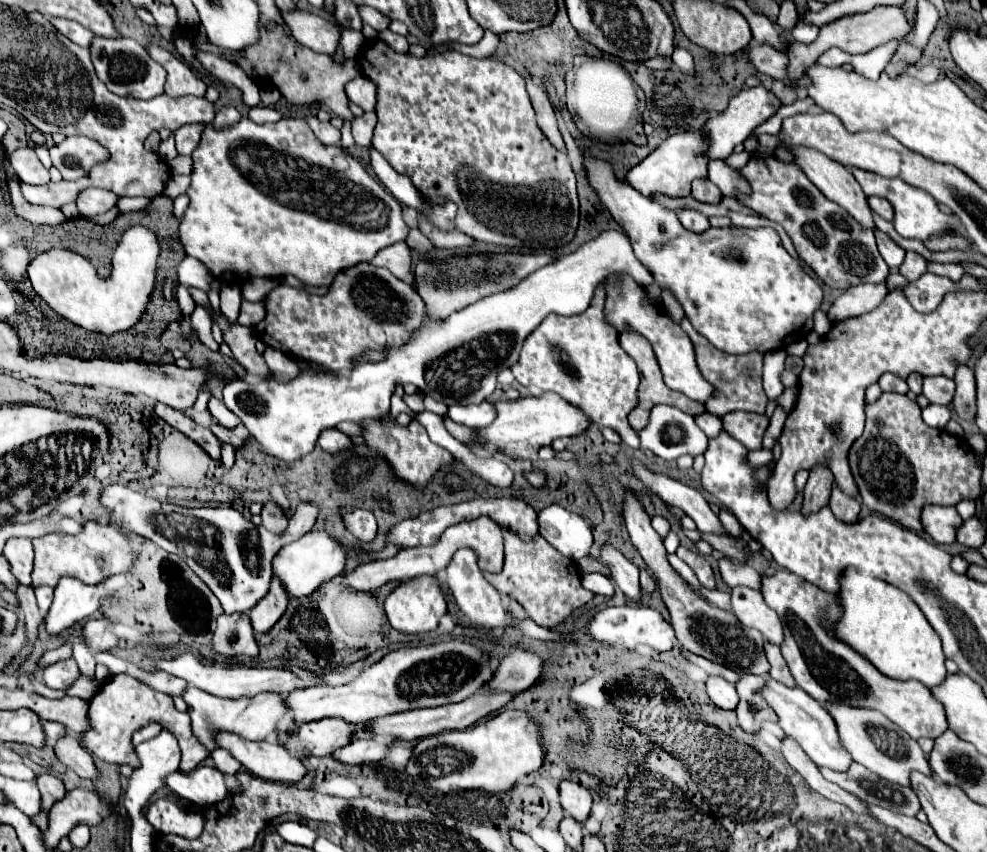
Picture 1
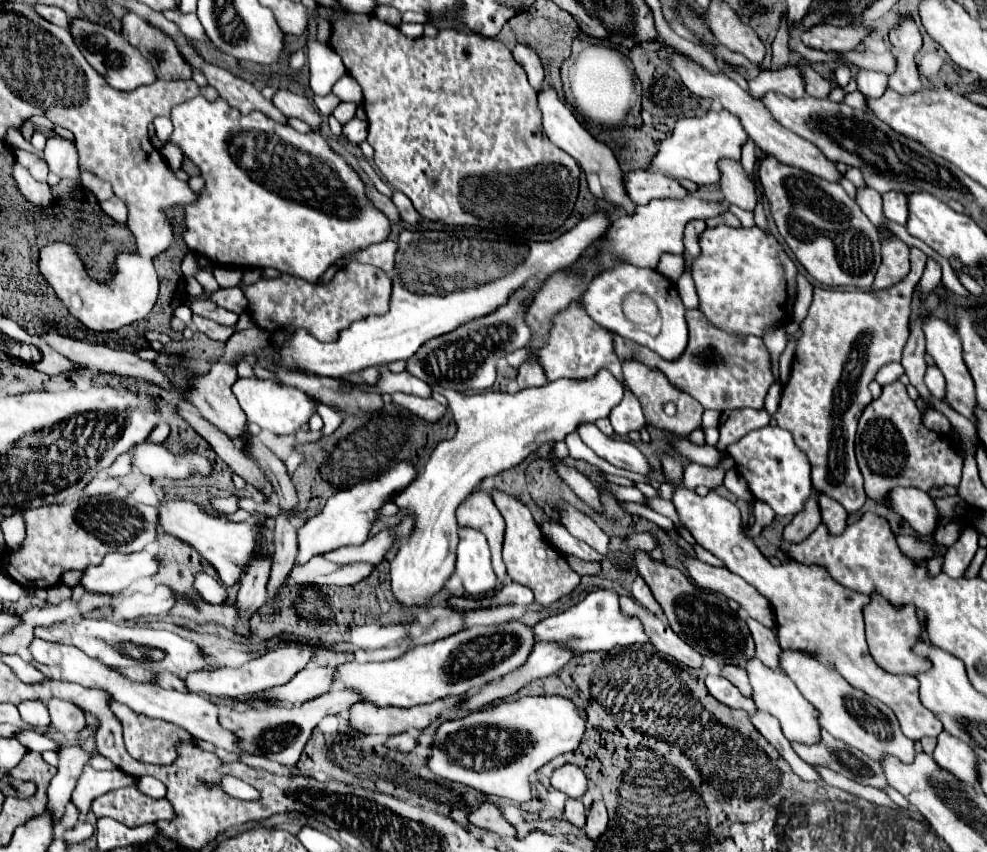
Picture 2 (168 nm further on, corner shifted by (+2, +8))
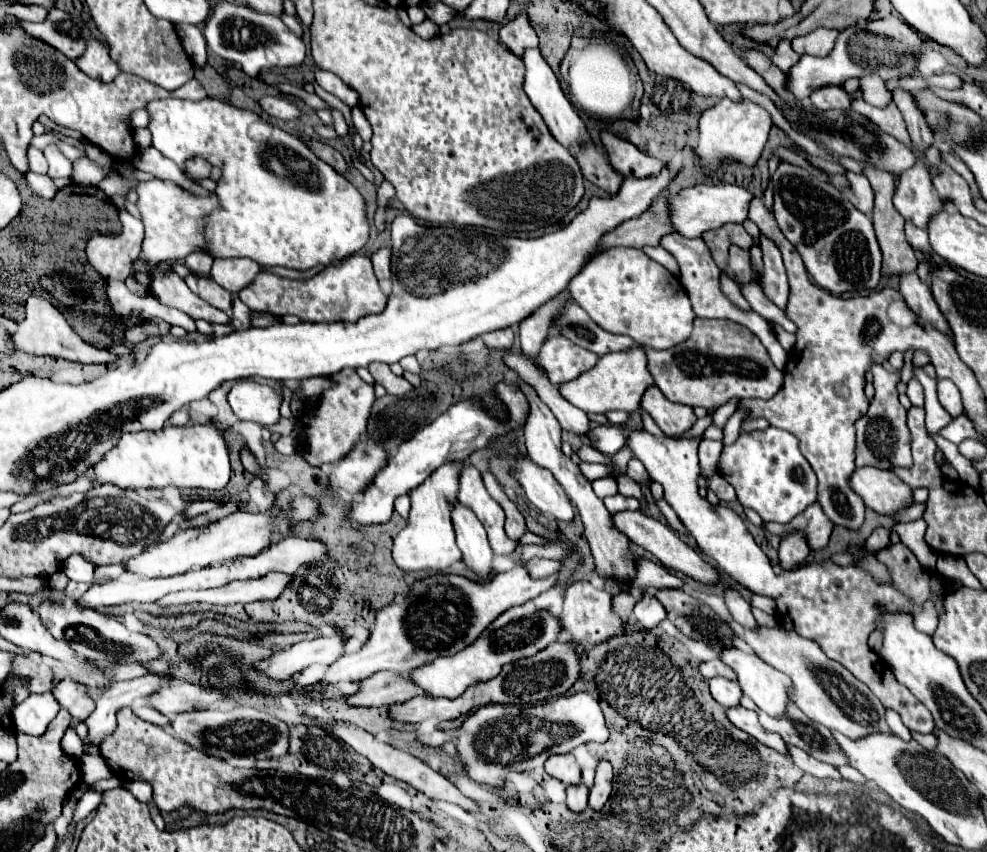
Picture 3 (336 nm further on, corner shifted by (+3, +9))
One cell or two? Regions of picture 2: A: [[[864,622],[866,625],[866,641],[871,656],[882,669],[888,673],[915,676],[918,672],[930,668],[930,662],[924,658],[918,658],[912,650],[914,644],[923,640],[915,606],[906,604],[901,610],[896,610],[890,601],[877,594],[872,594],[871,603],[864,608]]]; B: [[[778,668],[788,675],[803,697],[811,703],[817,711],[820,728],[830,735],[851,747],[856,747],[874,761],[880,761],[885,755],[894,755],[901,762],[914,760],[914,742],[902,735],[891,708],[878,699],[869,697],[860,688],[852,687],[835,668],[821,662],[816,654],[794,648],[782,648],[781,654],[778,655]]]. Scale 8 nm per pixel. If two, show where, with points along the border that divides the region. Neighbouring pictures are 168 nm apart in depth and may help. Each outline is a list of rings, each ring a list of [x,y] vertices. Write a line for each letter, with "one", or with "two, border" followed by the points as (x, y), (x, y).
A: one
B: one

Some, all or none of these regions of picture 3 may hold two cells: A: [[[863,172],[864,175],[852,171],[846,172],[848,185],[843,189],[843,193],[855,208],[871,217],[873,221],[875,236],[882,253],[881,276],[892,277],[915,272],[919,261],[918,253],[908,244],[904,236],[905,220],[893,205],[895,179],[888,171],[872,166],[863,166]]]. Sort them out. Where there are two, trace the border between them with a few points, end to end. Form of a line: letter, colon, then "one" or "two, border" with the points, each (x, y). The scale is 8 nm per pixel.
A: two, border (864, 174), (874, 194), (872, 216)

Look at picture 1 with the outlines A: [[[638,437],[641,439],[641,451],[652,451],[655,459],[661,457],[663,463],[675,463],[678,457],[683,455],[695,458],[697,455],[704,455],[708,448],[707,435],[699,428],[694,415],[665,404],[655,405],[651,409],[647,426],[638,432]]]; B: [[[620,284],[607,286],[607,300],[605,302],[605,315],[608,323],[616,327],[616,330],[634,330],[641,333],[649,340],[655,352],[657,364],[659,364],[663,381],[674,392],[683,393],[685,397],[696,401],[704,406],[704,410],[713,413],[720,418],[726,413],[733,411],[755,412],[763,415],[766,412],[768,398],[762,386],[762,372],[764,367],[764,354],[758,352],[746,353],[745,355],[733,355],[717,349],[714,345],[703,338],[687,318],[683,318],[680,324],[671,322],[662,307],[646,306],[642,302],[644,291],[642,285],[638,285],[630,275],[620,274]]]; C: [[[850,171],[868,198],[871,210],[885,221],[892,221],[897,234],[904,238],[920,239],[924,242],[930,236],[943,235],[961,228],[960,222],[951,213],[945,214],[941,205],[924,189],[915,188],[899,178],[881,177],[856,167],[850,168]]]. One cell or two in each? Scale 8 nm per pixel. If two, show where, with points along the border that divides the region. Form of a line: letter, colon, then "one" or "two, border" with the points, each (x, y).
A: one
B: two, border (680, 324), (680, 328), (692, 344), (698, 369), (716, 390), (705, 403), (705, 406)
C: two, border (868, 198), (871, 195), (884, 198), (892, 207), (892, 220)

